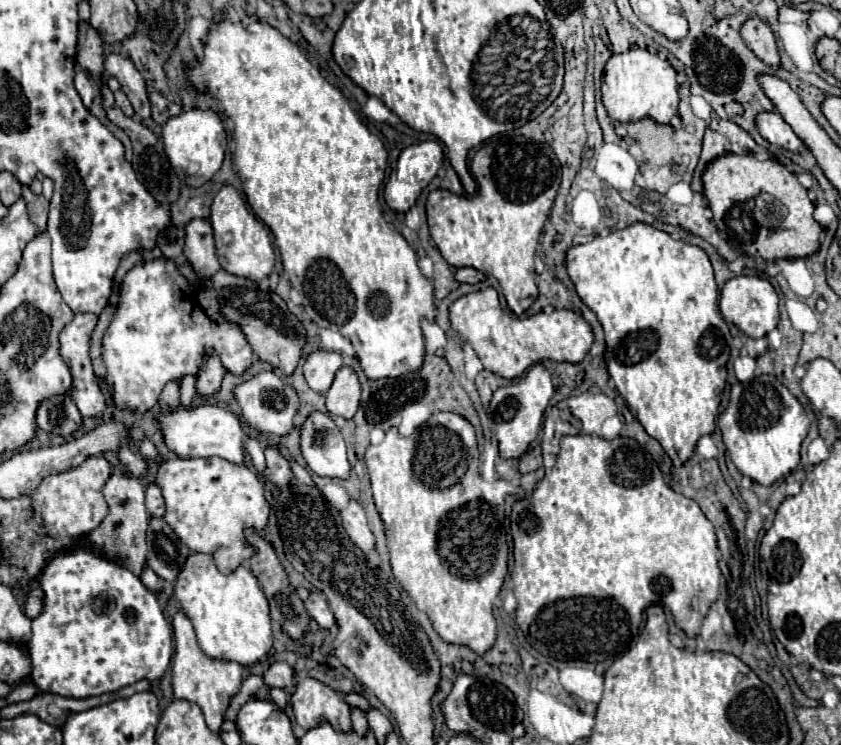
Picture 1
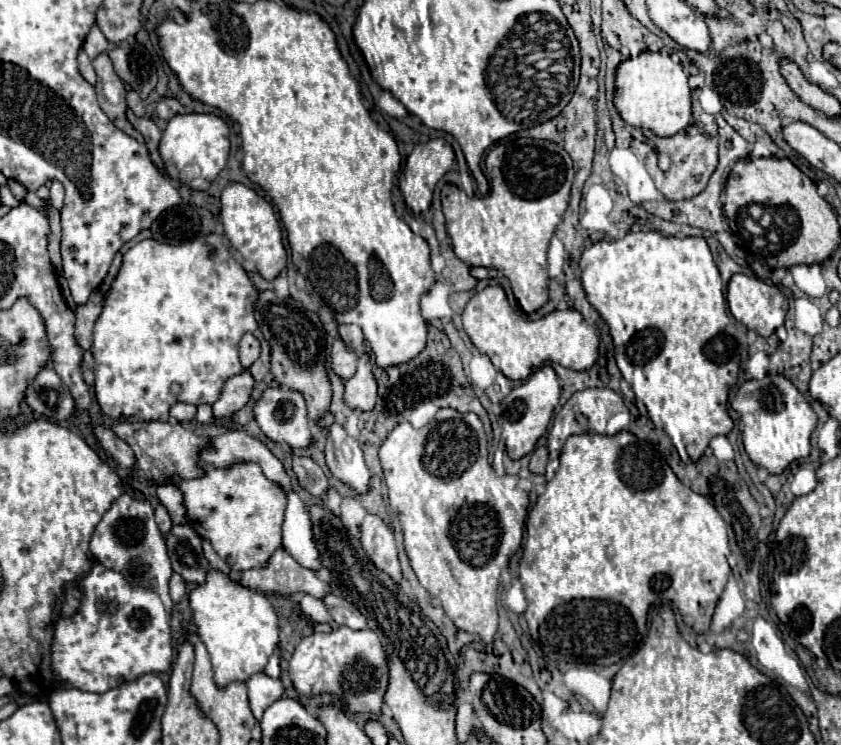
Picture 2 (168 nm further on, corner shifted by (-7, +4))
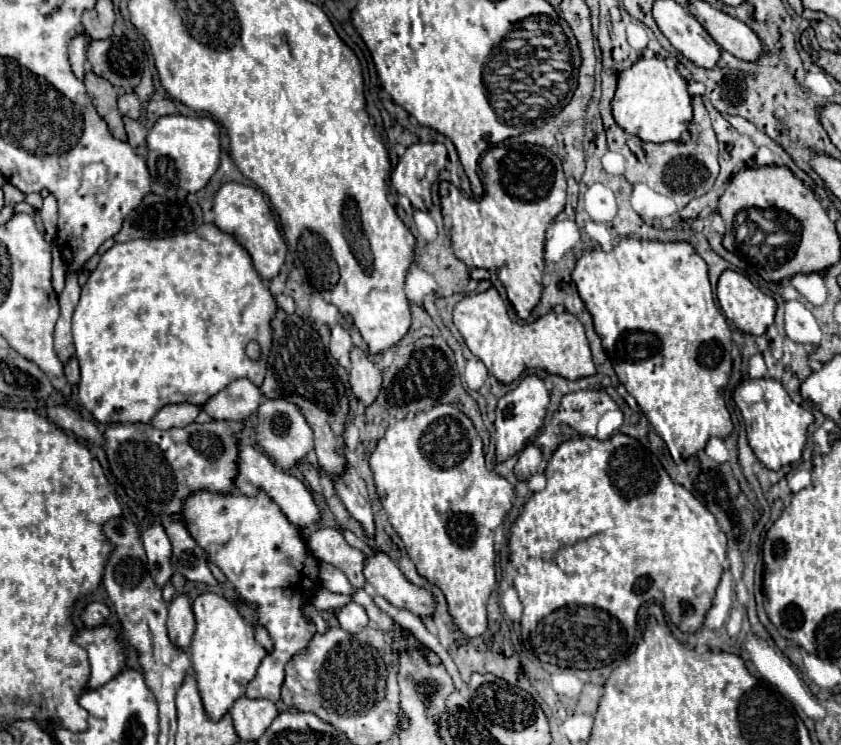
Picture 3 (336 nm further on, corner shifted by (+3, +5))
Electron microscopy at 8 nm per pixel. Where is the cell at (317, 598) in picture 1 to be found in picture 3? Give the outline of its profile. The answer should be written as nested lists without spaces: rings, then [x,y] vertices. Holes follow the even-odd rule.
[[[348,603],[346,607],[342,607],[338,611],[336,617],[338,617],[340,627],[348,633],[360,633],[370,623],[370,619],[366,615],[366,609],[358,603]]]

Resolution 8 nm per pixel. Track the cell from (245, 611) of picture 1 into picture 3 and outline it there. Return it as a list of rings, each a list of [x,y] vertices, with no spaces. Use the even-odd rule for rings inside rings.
[[[204,593],[192,603],[196,615],[196,633],[190,643],[192,669],[202,697],[204,711],[210,721],[220,721],[238,697],[246,693],[266,651],[254,641],[252,625],[248,625],[232,603],[216,593]]]

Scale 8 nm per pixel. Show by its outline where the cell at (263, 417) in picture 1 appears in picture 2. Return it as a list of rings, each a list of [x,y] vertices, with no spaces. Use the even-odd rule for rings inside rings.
[[[284,386],[266,388],[254,404],[254,418],[260,430],[274,442],[286,442],[290,448],[306,448],[312,432],[306,420],[302,394],[288,392]]]

